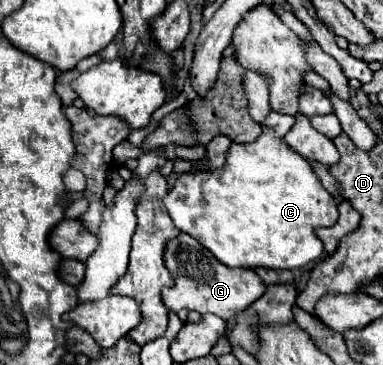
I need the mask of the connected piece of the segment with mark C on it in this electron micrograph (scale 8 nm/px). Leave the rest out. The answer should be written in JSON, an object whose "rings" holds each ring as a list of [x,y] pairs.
{"rings":[[[271,112],[267,116],[263,134],[251,144],[233,144],[227,154],[223,170],[209,174],[183,174],[169,196],[165,196],[165,208],[173,224],[185,234],[203,244],[219,262],[229,268],[275,268],[295,270],[319,260],[325,252],[323,242],[315,236],[315,228],[335,224],[339,212],[335,198],[321,186],[319,178],[307,164],[307,160],[295,154],[287,144],[279,142],[295,124],[295,116]]]}

